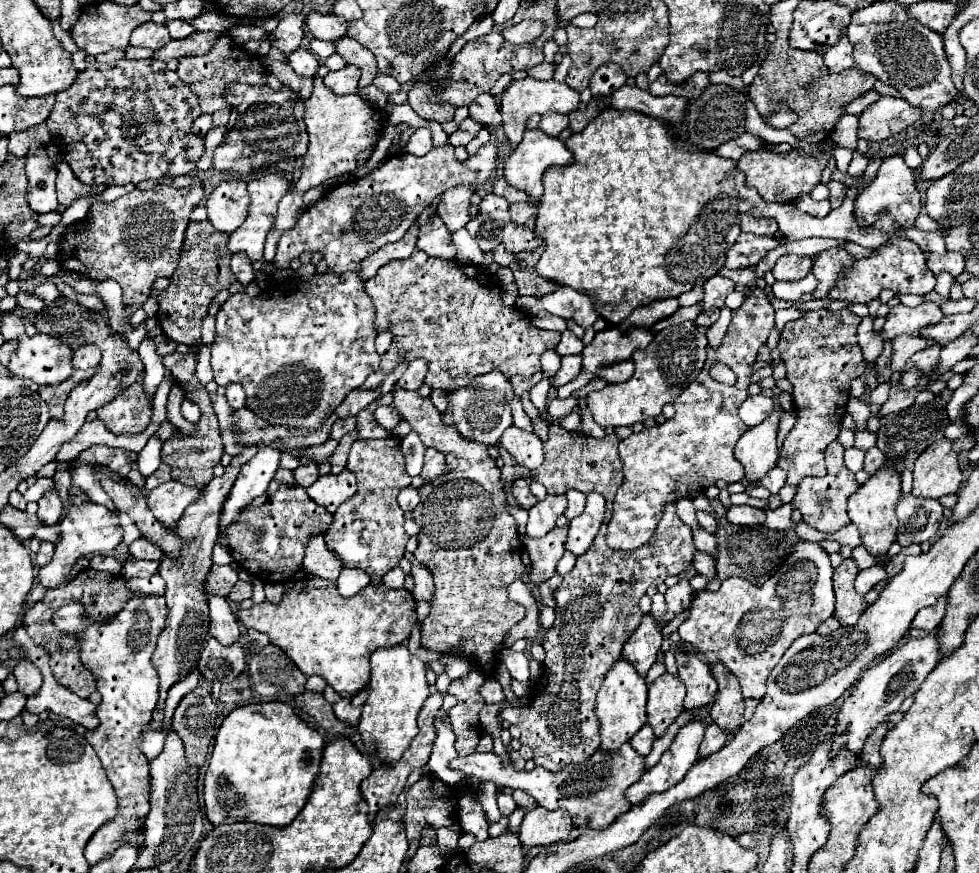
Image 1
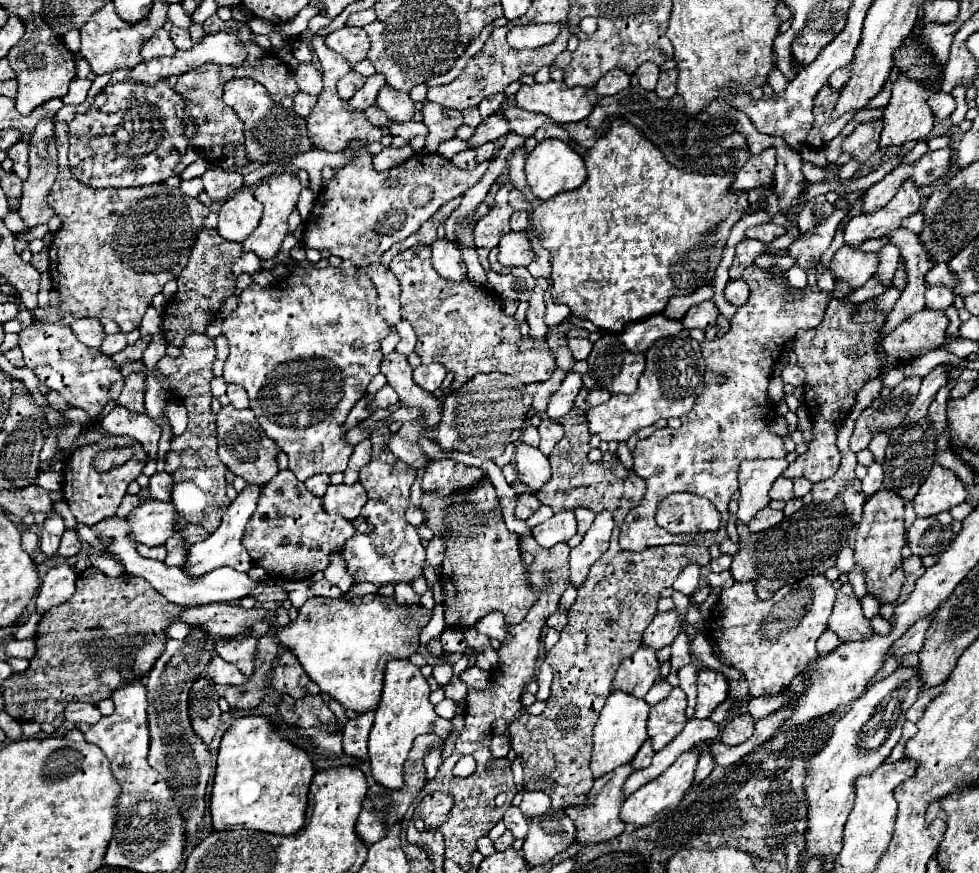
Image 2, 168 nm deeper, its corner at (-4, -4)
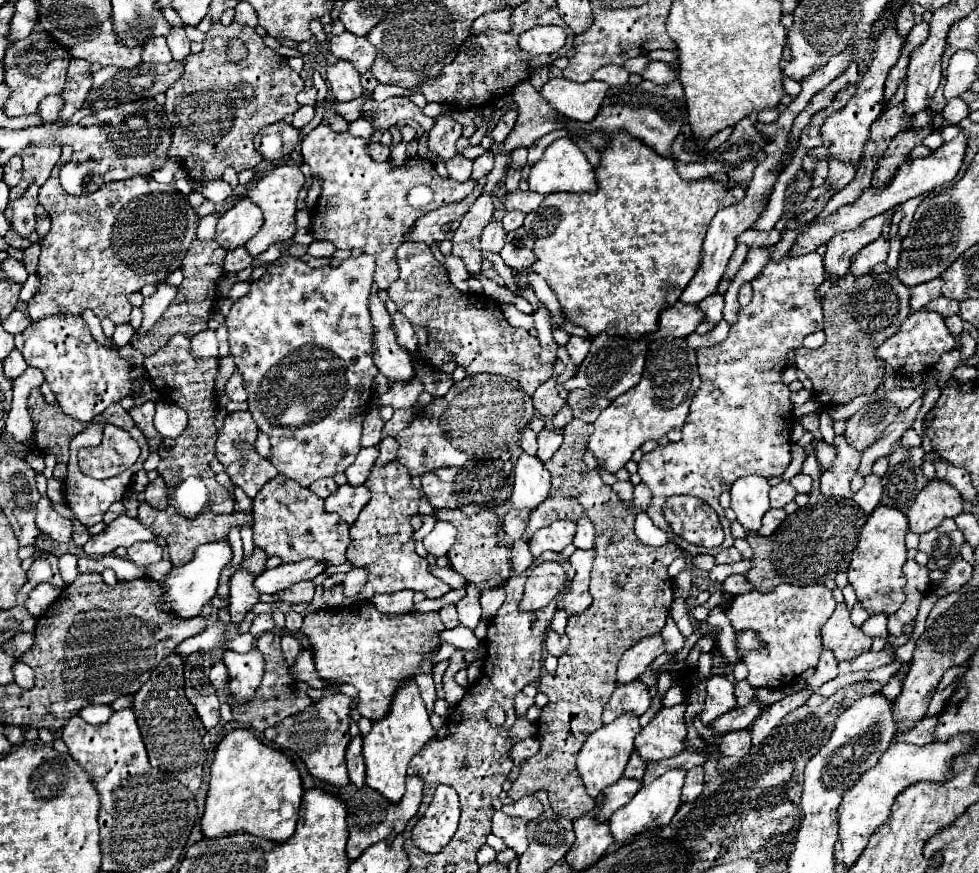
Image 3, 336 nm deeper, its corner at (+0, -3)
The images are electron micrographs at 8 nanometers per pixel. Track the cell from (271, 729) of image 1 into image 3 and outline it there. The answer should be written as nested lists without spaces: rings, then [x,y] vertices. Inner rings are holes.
[[[233,730],[217,746],[211,764],[211,780],[201,818],[203,838],[245,832],[281,844],[293,836],[301,796],[303,786],[299,772],[285,754],[265,746],[247,730]]]

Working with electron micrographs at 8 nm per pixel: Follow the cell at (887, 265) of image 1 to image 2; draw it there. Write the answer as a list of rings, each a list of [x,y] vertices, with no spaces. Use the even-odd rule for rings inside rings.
[[[927,287],[927,293],[925,293],[925,305],[929,309],[947,309],[949,305],[953,303],[953,291],[949,287]]]

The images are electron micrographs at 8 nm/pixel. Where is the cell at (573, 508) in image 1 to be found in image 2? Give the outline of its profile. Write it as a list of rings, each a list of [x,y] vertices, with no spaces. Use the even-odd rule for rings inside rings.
[[[579,507],[579,509],[575,509],[575,517],[577,517],[577,531],[579,531],[579,535],[585,535],[585,531],[589,529],[589,525],[595,519],[595,513],[591,509]]]

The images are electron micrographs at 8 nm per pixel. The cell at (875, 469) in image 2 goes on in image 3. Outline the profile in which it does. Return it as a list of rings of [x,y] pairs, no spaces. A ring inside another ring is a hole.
[[[869,474],[869,476],[865,478],[863,488],[853,496],[853,500],[855,500],[867,514],[871,514],[871,512],[879,506],[881,492],[883,492],[883,488],[881,488],[881,478],[875,476],[875,474]]]

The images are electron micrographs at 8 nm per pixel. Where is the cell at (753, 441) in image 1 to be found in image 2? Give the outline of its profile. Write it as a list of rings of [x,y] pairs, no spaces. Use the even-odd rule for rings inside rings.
[[[747,459],[741,461],[739,467],[739,491],[741,491],[741,499],[738,500],[737,517],[739,521],[747,523],[759,509],[763,509],[771,499],[769,499],[769,489],[773,485],[773,481],[787,469],[787,459]]]

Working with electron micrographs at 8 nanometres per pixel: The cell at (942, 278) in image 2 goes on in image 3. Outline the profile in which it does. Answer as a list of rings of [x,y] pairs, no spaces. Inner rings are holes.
[[[935,278],[921,286],[913,286],[911,288],[911,310],[923,310],[929,300],[941,296],[941,286],[943,286],[941,278]]]

